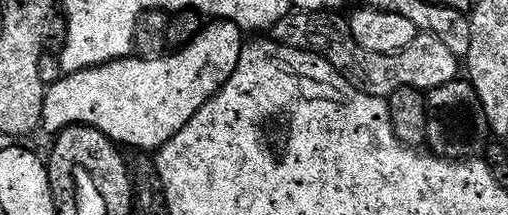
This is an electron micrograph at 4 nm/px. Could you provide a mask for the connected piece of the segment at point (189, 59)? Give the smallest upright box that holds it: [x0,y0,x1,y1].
[42,20,245,150]

